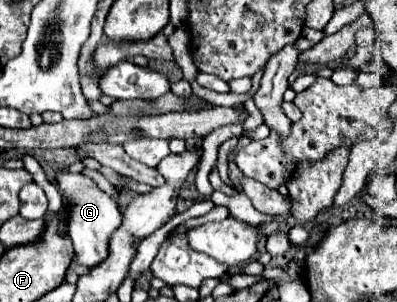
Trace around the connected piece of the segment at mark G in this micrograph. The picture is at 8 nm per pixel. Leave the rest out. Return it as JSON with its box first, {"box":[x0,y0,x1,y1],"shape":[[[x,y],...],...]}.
{"box":[55,169,121,269],"shape":[[[61,169],[55,173],[55,183],[57,183],[61,199],[69,211],[67,213],[67,225],[69,225],[67,229],[69,229],[69,237],[75,247],[77,261],[91,269],[97,263],[101,263],[101,259],[105,259],[105,255],[109,253],[107,251],[109,235],[121,225],[121,211],[119,211],[117,203],[107,193],[103,193],[91,177],[87,177],[83,173],[69,173],[69,171]]]}

